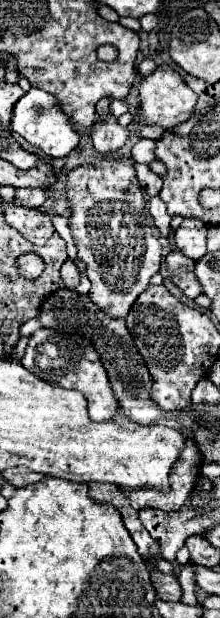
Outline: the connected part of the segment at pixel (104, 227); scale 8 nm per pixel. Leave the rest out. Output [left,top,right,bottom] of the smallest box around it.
[66,158,162,318]

